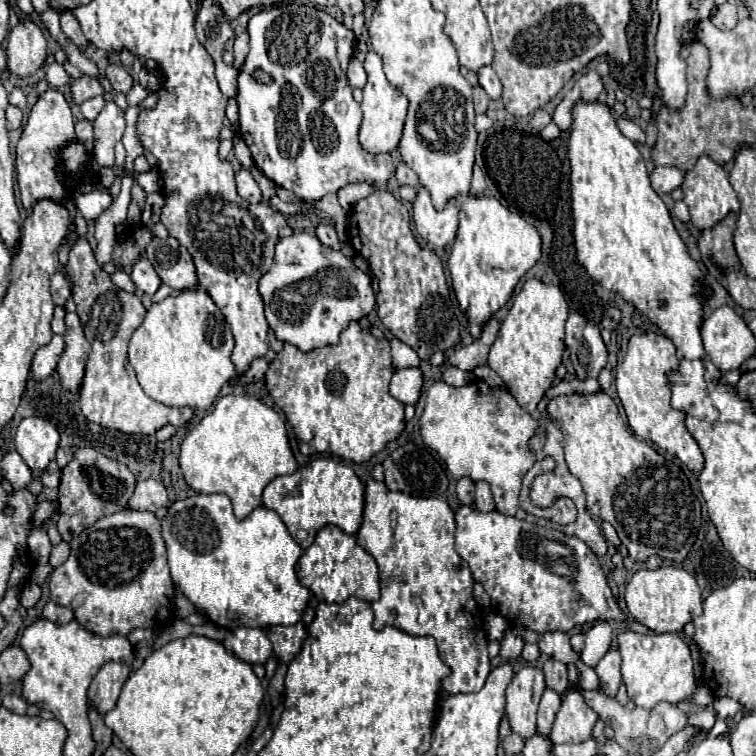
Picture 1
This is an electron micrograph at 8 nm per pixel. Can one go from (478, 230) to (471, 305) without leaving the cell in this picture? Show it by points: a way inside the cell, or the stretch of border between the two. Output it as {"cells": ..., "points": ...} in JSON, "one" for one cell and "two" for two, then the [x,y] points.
{"cells":"one","points":[[476,271],[479,298]]}

